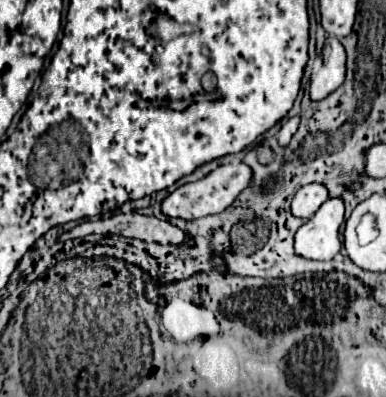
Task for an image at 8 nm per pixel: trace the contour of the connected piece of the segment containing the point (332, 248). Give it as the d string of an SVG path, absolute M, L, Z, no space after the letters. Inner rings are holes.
M329 198L321 208L297 230L295 252L309 260L333 260L339 250L339 226L343 224L343 198Z

